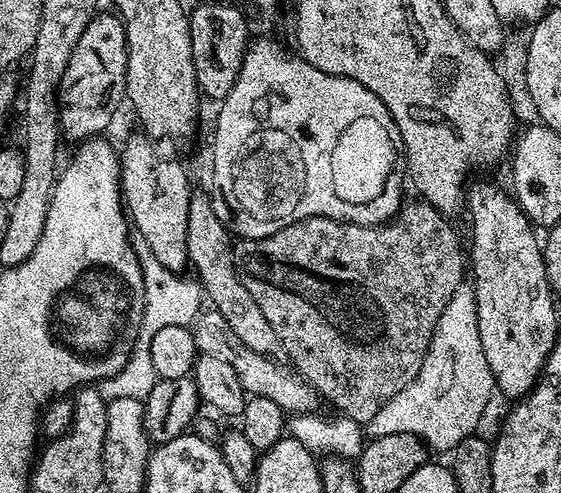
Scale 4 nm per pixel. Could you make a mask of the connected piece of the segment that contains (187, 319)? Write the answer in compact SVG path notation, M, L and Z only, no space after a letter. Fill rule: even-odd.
M144 246L137 248L137 257L141 259L145 282L145 313L141 319L141 329L137 331L136 346L133 348L127 365L119 374L98 383L100 394L108 401L115 398L135 398L143 402L159 379L151 357L151 338L159 334L163 326L192 325L203 308L201 305L201 300L203 304L203 289L196 279L188 280L188 275L167 270L167 266L158 262Z

